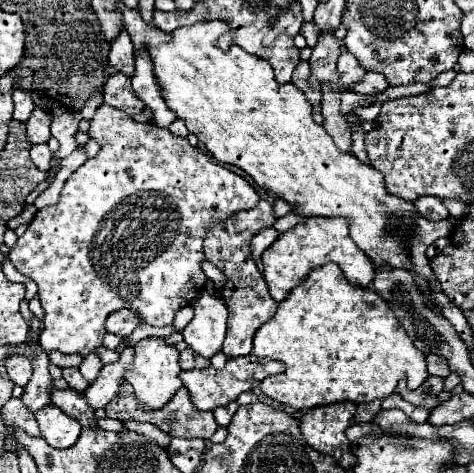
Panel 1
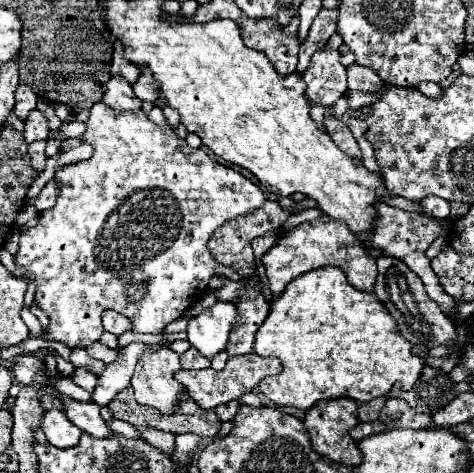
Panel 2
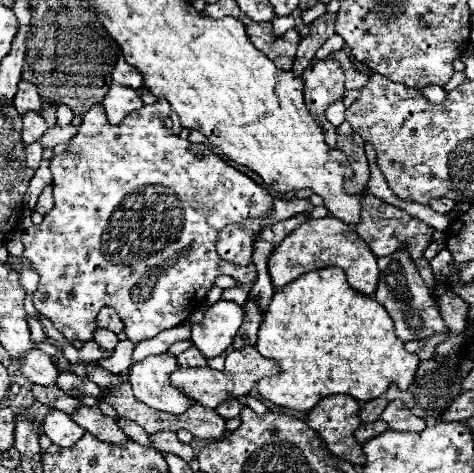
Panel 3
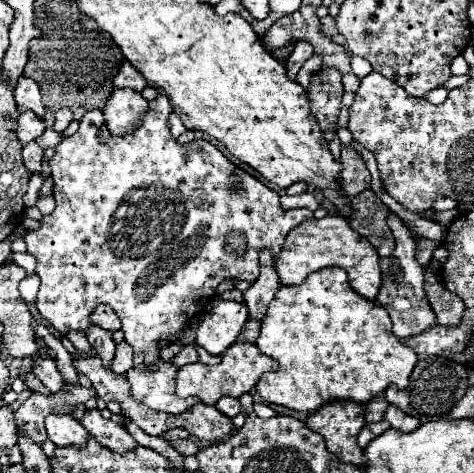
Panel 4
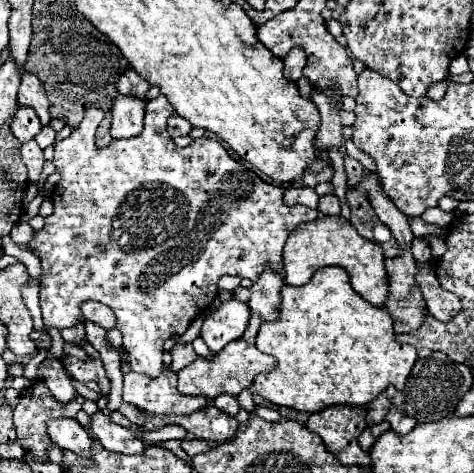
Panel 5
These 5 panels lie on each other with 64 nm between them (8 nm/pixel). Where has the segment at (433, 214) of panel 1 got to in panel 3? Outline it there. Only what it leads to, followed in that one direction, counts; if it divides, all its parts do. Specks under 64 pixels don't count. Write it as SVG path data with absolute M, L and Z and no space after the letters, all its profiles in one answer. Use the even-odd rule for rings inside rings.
M436 198L436 200L430 202L430 208L436 210L436 212L440 212L440 214L448 214L454 206L456 206L456 202L452 202L448 198Z

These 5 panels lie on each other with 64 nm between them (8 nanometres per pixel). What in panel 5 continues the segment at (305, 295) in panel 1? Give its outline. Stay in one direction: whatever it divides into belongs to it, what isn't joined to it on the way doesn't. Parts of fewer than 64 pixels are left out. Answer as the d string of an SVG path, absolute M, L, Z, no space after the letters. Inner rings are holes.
M326 266L318 270L312 280L304 286L284 284L280 290L280 320L264 322L256 336L256 348L264 354L276 358L276 368L254 378L252 388L268 402L278 406L288 406L300 412L318 412L326 406L348 404L348 406L366 406L390 384L396 390L402 390L406 378L416 362L416 348L410 344L398 344L392 336L392 316L382 308L372 306L350 286L350 276L344 268Z

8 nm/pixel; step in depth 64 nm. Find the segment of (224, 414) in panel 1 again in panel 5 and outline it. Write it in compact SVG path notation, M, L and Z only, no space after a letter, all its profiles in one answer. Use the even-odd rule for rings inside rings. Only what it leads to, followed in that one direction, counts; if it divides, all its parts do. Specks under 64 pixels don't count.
M222 394L222 396L218 396L218 398L214 400L214 406L216 406L218 410L230 414L230 416L236 416L238 410L240 410L238 400L236 400L234 396L230 396L230 394Z

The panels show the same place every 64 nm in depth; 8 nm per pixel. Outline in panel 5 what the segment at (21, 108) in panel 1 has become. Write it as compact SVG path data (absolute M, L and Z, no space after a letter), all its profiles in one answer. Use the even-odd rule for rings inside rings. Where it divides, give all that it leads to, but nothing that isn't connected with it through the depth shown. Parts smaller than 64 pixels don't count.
M26 72L22 76L22 84L18 90L18 104L24 106L32 106L40 118L40 122L46 126L50 124L50 112L48 112L48 98L46 98L46 90L44 84L40 82L40 78L36 74Z

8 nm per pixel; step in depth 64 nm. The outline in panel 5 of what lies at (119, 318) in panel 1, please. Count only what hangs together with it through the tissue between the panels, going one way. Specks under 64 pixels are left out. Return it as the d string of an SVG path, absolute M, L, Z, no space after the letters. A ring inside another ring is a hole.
M86 300L84 304L80 304L80 310L82 310L82 314L84 314L84 318L86 318L86 320L92 320L92 322L100 324L100 326L102 326L102 328L106 328L106 330L114 328L114 324L116 324L114 312L112 312L108 306L100 304L100 302Z

